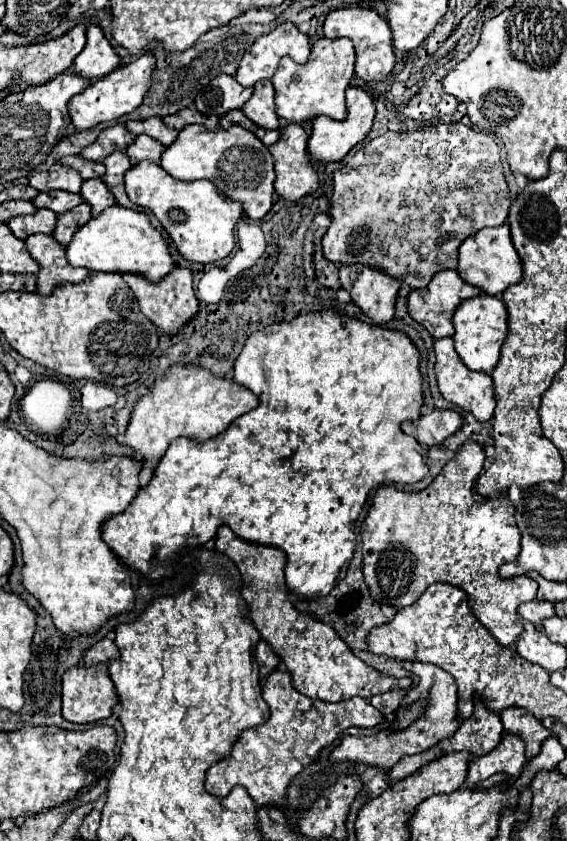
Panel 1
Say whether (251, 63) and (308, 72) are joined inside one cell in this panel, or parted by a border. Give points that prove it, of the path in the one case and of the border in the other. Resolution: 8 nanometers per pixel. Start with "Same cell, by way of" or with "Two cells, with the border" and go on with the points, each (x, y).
Two cells, with the border (271, 80), (283, 57), (291, 57), (298, 64), (306, 63), (311, 54), (311, 43)

